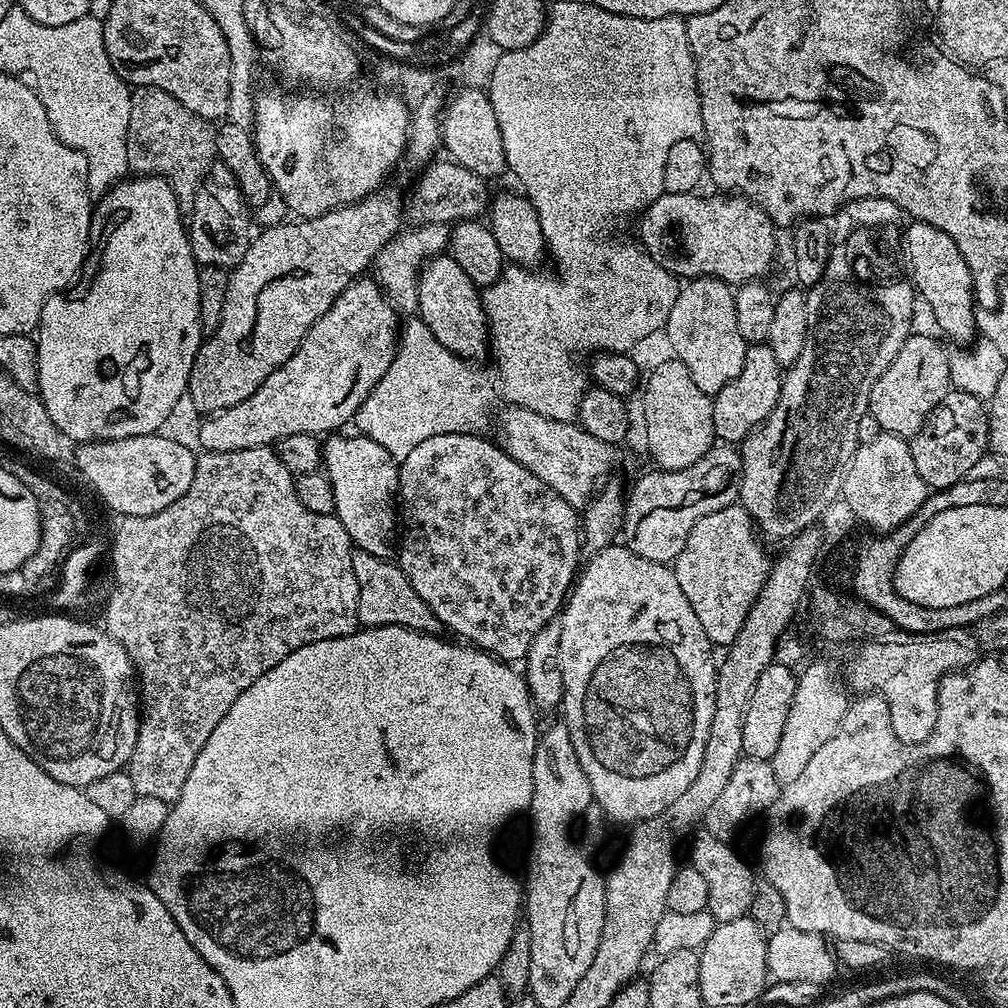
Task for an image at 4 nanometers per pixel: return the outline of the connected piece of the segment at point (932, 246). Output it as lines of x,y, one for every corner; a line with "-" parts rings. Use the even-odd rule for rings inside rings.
912,222
903,229
903,232
902,260
919,299
923,303
924,300
928,303
937,326
956,343
956,346
971,345
978,336
976,330
978,305
976,297
972,295
970,266
966,266
966,258
962,258
962,250
958,250
954,238
938,230
938,226

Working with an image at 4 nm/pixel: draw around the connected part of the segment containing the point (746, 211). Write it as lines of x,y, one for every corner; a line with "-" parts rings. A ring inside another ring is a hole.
663,192
648,208
644,209
640,224
639,243
644,251
667,272
677,278
713,276
730,286
745,284
747,280
760,280
772,268
776,256
777,225
756,204
751,204
743,194
736,196
700,196
696,192
670,194

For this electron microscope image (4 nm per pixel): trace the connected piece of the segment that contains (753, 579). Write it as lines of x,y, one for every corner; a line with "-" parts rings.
734,503
726,506
726,510
698,518
698,522
694,522
694,530
690,530
690,538
686,538
686,546
682,546
682,554
678,554
674,562
678,586
682,586
686,602
690,602
694,614
698,614
698,622
702,622
702,630
706,630
706,638
713,646
727,646
734,642
734,638
738,638
738,630
742,630
750,606
764,588
772,560
763,542
761,533
752,522
752,515
739,503

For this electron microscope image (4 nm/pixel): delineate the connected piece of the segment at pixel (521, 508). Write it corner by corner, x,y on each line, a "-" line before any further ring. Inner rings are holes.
471,432
434,434
434,438
418,442
418,446
414,446
414,450
410,450
410,454
399,461
398,516
402,527
398,532
398,563
406,578
410,578
410,586
414,586
418,598
422,598
422,602
426,602
430,610
434,610
445,629
457,632
461,641
481,648
483,652
489,652
498,660
520,662
525,659
535,635
559,617
577,579
580,556
582,557
582,520
577,509
572,508
570,502
562,498
562,494
550,490
550,486
546,486
542,478
530,474
526,466
514,462
514,458
501,450
499,444
491,439
483,440
484,438
483,435

